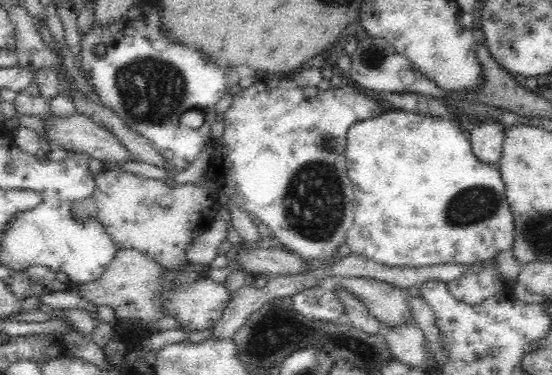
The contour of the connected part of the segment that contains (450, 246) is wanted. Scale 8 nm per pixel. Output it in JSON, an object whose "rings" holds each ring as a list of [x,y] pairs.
{"rings":[[[387,109],[382,114],[357,121],[346,136],[345,150],[346,170],[350,177],[352,192],[354,195],[355,211],[352,228],[346,234],[345,242],[350,247],[350,253],[359,257],[374,260],[374,262],[386,266],[432,266],[437,264],[472,264],[478,261],[493,260],[500,250],[512,248],[512,236],[514,225],[510,207],[506,203],[504,195],[504,181],[500,177],[500,171],[494,165],[488,165],[478,161],[472,152],[471,139],[465,130],[456,124],[452,118],[441,116],[424,116],[416,112],[408,112],[402,109]]]}

